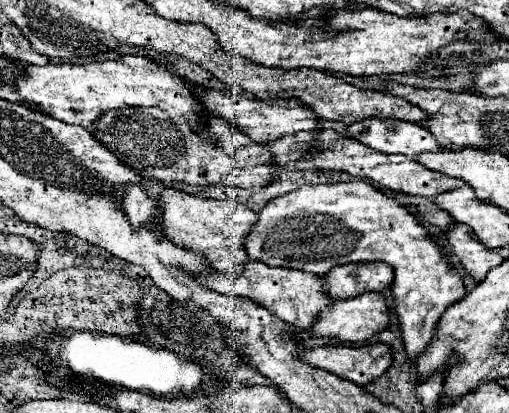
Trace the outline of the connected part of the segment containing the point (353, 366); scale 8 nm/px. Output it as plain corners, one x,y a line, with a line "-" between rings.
366,343
362,347
324,345
304,349
300,355
306,363
336,373
360,387
378,379
392,365
392,349
386,343

